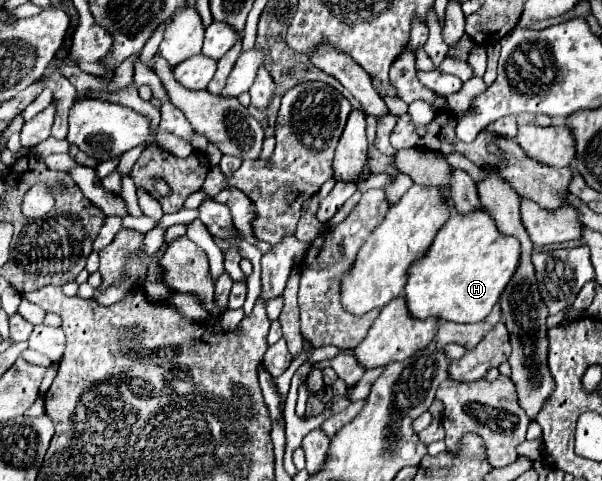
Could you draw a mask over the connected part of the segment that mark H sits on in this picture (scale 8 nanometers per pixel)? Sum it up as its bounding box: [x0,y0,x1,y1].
[404,206,520,324]

